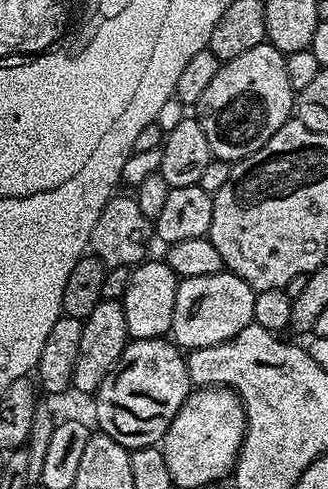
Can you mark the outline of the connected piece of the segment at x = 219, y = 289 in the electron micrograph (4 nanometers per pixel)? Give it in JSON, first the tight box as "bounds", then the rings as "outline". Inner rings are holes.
{"bounds":[172,271,257,351],"outline":[[[228,271],[199,275],[196,279],[180,278],[175,291],[172,340],[185,351],[223,343],[239,335],[243,327],[254,324],[256,298],[257,294],[246,281]]]}

